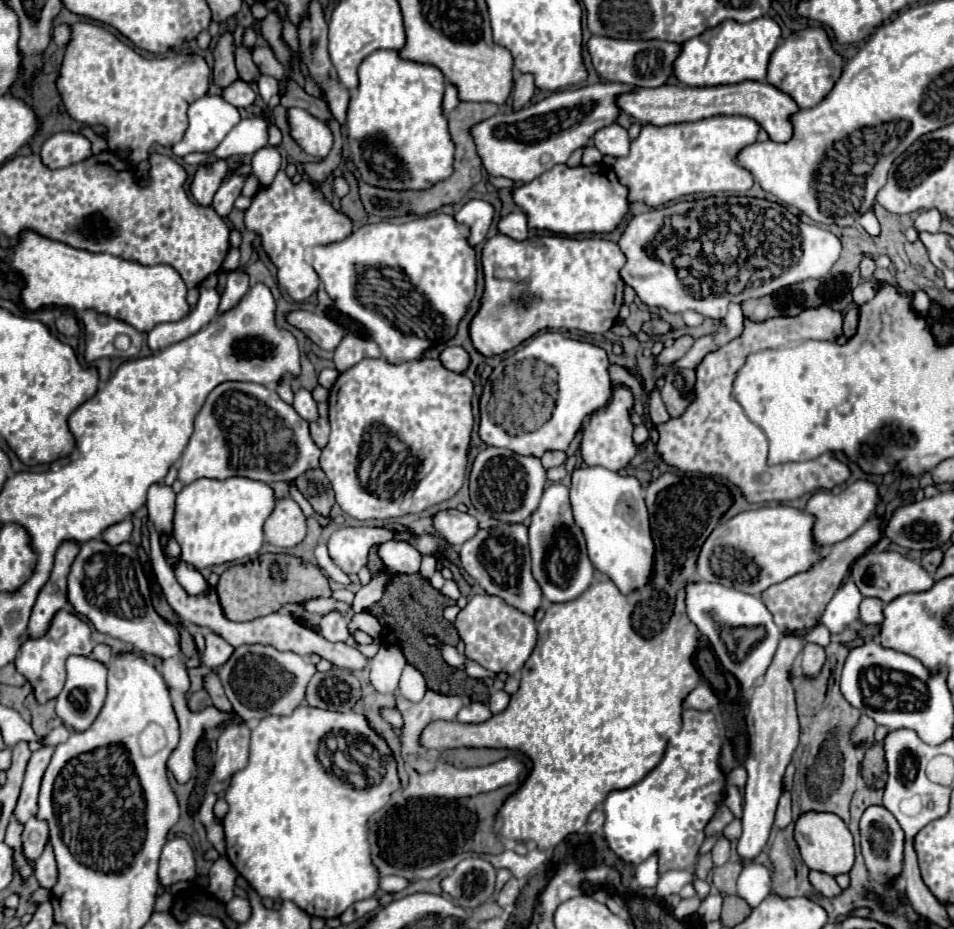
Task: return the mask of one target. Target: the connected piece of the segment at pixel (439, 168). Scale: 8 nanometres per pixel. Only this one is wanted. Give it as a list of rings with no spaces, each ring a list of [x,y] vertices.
[[[377,50],[359,66],[359,88],[349,102],[347,140],[361,182],[385,190],[427,190],[453,174],[455,144],[443,114],[445,76],[431,64],[405,60],[397,50]]]

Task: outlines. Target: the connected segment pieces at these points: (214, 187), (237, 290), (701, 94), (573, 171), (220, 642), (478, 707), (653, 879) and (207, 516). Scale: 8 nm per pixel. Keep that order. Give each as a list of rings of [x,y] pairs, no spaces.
[[[215,160],[211,166],[201,166],[193,178],[191,192],[195,194],[195,200],[201,206],[209,206],[213,202],[215,192],[219,190],[221,182],[225,180],[229,172],[227,160]]]
[[[241,268],[227,272],[227,284],[221,296],[219,310],[225,310],[225,306],[233,306],[233,302],[237,302],[237,298],[241,298],[245,290],[249,290],[249,276]]]
[[[751,80],[741,84],[731,84],[731,86],[713,86],[713,88],[689,88],[689,86],[671,86],[671,84],[659,86],[657,90],[635,88],[633,94],[621,94],[619,106],[625,114],[633,116],[635,120],[655,124],[655,126],[693,122],[693,120],[719,116],[719,114],[747,116],[759,122],[759,126],[769,134],[773,142],[791,140],[793,136],[791,116],[799,112],[797,102],[789,94],[781,92],[769,82],[751,82]]]
[[[553,166],[543,176],[517,188],[513,200],[525,214],[529,214],[529,228],[567,236],[613,232],[629,212],[627,186],[621,186],[611,166],[595,166],[595,174],[587,166]]]
[[[213,632],[205,634],[205,642],[207,642],[207,648],[203,654],[203,664],[211,670],[221,668],[231,658],[231,654],[235,650],[229,642],[225,642],[221,636],[217,636]]]
[[[473,702],[469,706],[465,706],[459,714],[457,714],[457,720],[463,722],[463,724],[481,724],[485,720],[491,718],[491,710],[489,706],[481,704],[481,702]]]
[[[657,858],[645,860],[641,866],[635,868],[635,882],[641,888],[655,888],[657,886]]]
[[[241,476],[225,480],[199,478],[193,484],[183,486],[183,490],[177,494],[177,508],[173,520],[173,534],[181,546],[181,560],[201,570],[257,554],[259,548],[263,546],[263,524],[271,516],[273,508],[275,508],[275,492],[271,484],[251,478],[241,478]]]

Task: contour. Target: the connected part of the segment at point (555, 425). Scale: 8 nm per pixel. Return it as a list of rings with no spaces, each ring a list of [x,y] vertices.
[[[539,332],[539,336],[533,336],[531,340],[527,340],[511,356],[511,360],[521,360],[521,358],[537,358],[537,360],[543,360],[545,364],[549,364],[549,366],[553,366],[557,370],[559,394],[557,394],[555,410],[553,410],[551,418],[541,428],[537,428],[535,432],[509,434],[499,422],[492,420],[487,412],[486,407],[492,395],[492,383],[497,376],[496,374],[492,374],[484,386],[479,402],[479,436],[481,436],[483,442],[487,442],[491,446],[509,448],[509,450],[513,450],[517,454],[533,454],[537,458],[541,458],[547,450],[567,450],[569,444],[571,444],[571,440],[575,438],[577,430],[581,428],[583,420],[587,418],[587,414],[591,414],[595,408],[601,408],[601,406],[605,406],[609,402],[611,378],[609,378],[607,352],[603,348],[593,346],[593,344],[587,344],[587,342],[563,338],[559,332]]]

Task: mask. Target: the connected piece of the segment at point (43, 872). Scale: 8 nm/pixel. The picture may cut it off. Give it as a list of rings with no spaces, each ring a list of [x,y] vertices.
[[[49,842],[45,844],[43,854],[35,862],[35,876],[37,876],[39,884],[43,888],[47,888],[47,890],[51,890],[53,888],[53,882],[57,882],[57,864],[55,864],[53,848],[49,846]]]

